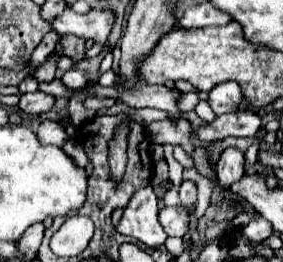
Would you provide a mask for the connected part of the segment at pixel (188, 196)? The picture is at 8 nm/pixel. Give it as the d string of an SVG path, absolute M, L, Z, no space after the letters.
M183 181L181 189L179 189L179 199L185 209L193 207L197 201L197 185L193 181Z

